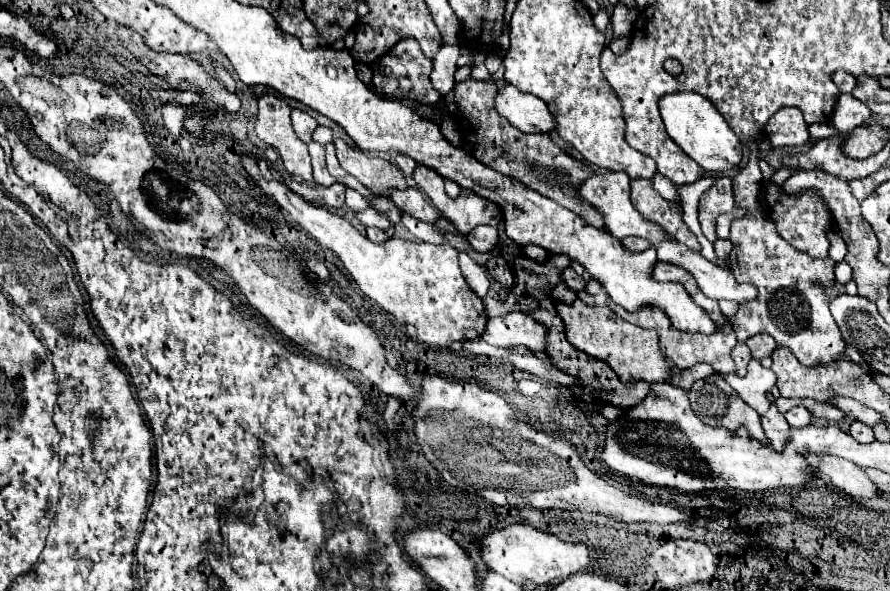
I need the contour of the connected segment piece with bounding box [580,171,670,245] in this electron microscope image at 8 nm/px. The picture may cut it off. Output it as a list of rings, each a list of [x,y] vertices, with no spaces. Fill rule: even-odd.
[[[610,171],[610,173],[598,173],[592,175],[580,189],[582,199],[586,199],[588,203],[592,203],[598,211],[602,211],[604,221],[608,231],[616,237],[616,239],[624,239],[628,235],[638,235],[638,237],[646,237],[648,241],[654,241],[658,245],[658,241],[666,241],[666,237],[670,237],[658,223],[646,221],[642,217],[642,213],[638,213],[632,203],[630,203],[630,177],[626,173],[618,173],[618,171]]]

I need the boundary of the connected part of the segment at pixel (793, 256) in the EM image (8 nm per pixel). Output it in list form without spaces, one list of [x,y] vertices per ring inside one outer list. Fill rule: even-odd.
[[[760,213],[734,221],[730,241],[734,243],[734,249],[728,263],[736,281],[752,283],[760,291],[758,301],[752,301],[750,307],[740,305],[732,319],[738,341],[746,341],[756,333],[768,333],[778,345],[790,347],[802,365],[830,363],[844,353],[846,343],[828,309],[830,299],[826,295],[826,287],[834,283],[836,265],[830,257],[814,259],[796,251],[780,237],[780,233],[776,233],[774,221]]]

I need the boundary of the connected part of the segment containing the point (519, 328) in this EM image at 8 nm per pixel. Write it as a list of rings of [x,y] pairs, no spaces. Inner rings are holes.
[[[512,311],[506,317],[488,319],[482,339],[488,345],[508,347],[508,345],[526,345],[532,351],[541,352],[547,347],[548,329],[526,311]]]

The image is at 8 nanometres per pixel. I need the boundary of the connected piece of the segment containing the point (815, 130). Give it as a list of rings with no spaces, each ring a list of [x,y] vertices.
[[[816,123],[816,125],[810,125],[810,137],[812,139],[822,139],[822,137],[830,137],[836,133],[836,129],[830,125],[830,123]]]

